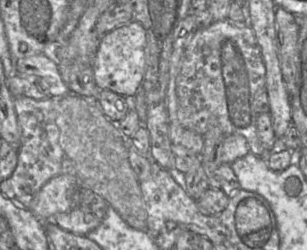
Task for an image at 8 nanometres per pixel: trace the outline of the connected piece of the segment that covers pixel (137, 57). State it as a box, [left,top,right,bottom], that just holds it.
[92,21,147,97]

